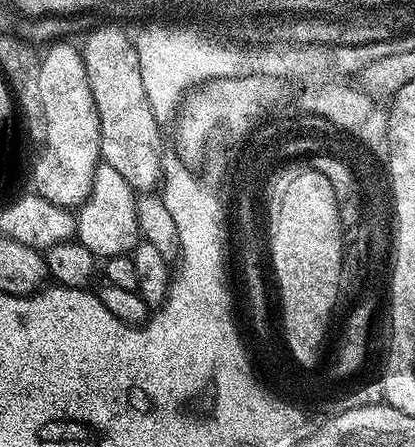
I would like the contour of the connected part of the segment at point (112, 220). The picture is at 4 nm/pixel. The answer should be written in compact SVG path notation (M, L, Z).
M102 162L97 168L93 182L93 194L76 212L76 238L98 257L129 255L142 238L140 223L137 220L138 196L122 175Z

